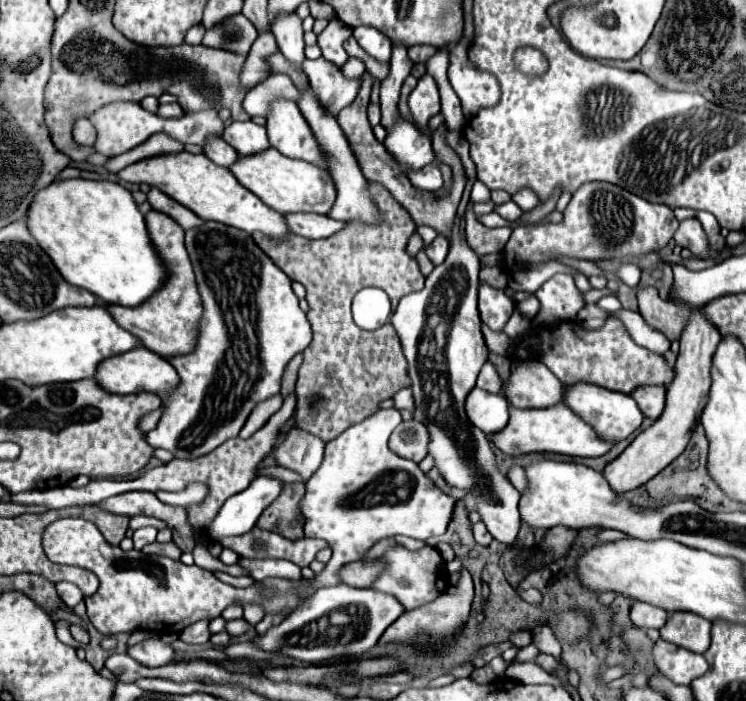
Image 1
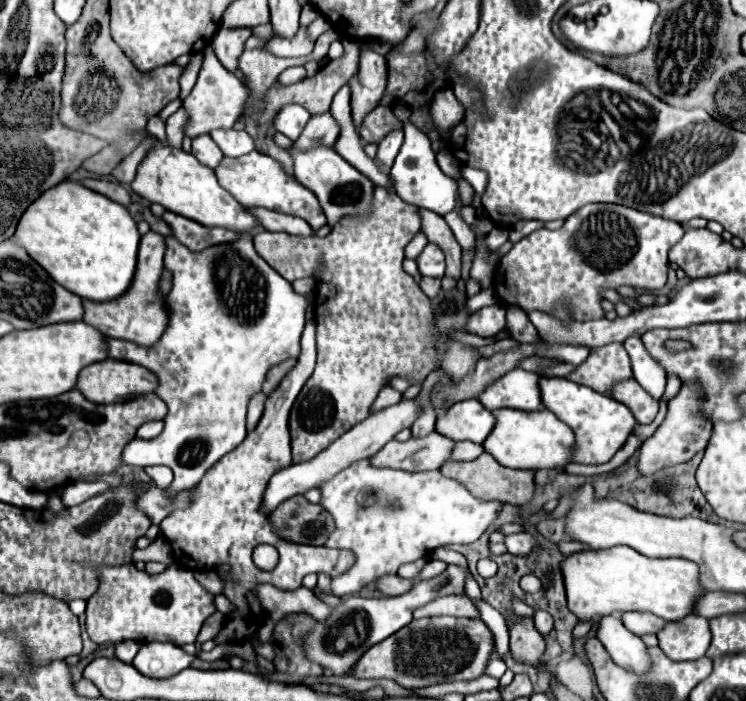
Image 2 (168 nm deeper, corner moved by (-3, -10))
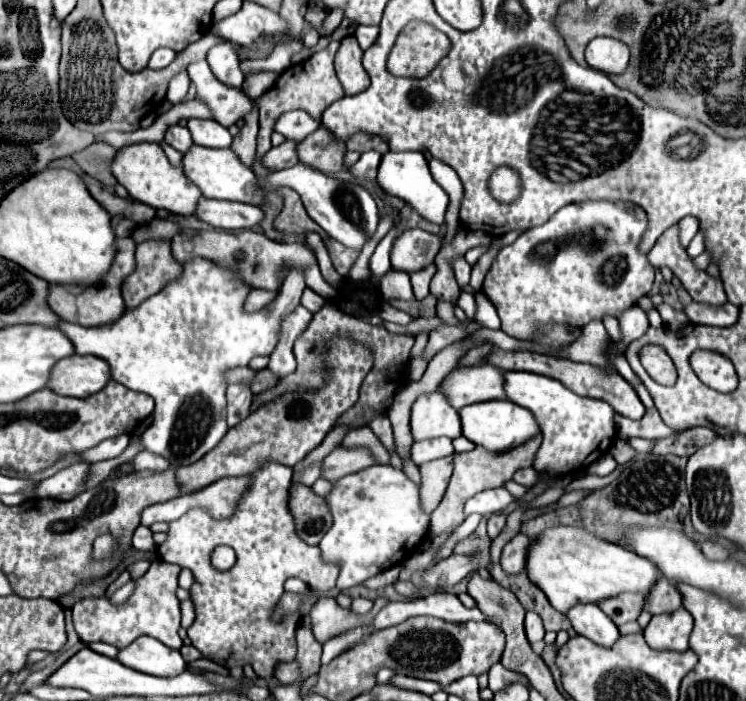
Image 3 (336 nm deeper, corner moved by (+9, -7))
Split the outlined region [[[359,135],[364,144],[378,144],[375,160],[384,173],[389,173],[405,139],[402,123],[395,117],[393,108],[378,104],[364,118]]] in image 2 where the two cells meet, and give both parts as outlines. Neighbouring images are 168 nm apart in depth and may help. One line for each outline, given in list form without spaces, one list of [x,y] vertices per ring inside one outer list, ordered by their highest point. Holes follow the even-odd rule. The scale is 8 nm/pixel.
[[[378,104],[364,118],[359,135],[364,144],[378,144],[388,132],[401,127],[402,123],[395,117],[392,107]]]
[[[403,128],[394,129],[386,134],[380,143],[378,143],[378,152],[375,157],[377,164],[384,173],[389,173],[391,167],[399,155],[402,144],[404,144]]]

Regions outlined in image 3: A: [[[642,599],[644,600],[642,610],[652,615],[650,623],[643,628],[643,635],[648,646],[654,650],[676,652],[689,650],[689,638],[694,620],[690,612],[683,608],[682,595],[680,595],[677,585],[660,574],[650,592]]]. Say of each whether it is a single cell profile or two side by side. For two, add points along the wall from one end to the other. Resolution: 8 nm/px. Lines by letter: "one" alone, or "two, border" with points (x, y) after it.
A: two, border (682, 607), (678, 607), (674, 611), (665, 611), (652, 615)

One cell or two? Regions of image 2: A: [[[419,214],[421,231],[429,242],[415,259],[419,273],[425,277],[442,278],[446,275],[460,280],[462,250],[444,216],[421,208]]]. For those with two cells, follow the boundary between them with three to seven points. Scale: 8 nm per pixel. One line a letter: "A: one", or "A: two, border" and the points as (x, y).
A: two, border (429, 242), (435, 244), (443, 252), (445, 274)

